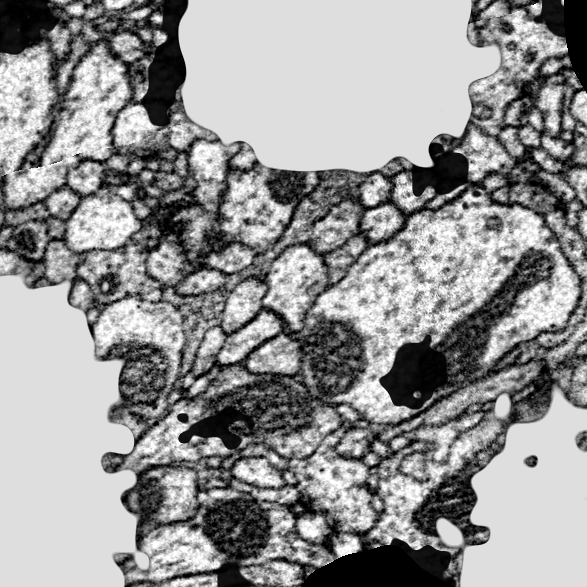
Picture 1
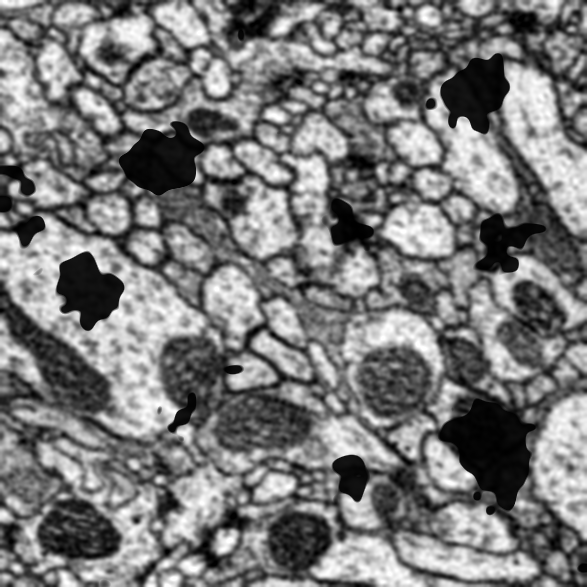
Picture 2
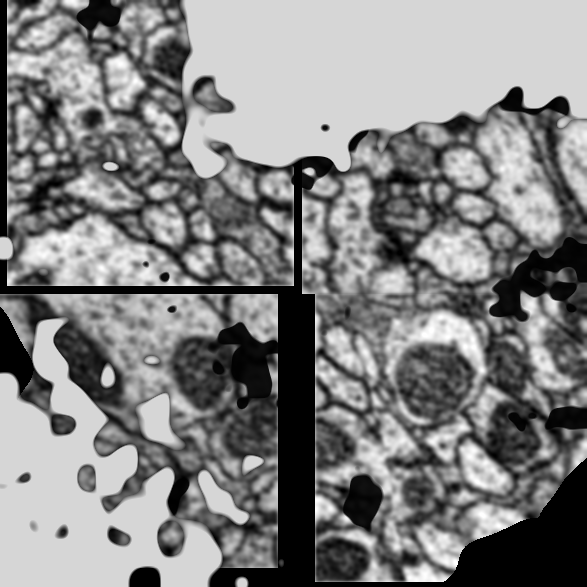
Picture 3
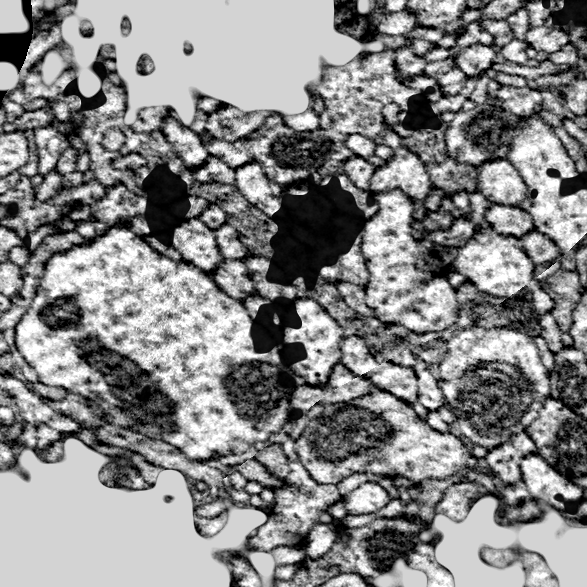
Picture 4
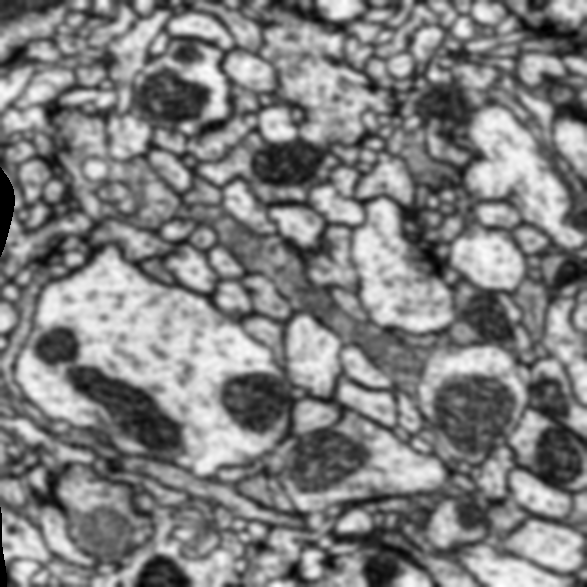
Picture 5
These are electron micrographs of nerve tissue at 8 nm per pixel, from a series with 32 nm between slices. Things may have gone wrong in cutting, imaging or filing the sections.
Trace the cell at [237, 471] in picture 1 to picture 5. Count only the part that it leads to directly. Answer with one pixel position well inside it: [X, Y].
[355, 522]

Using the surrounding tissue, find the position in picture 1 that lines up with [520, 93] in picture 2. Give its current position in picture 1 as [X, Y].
[28, 83]

